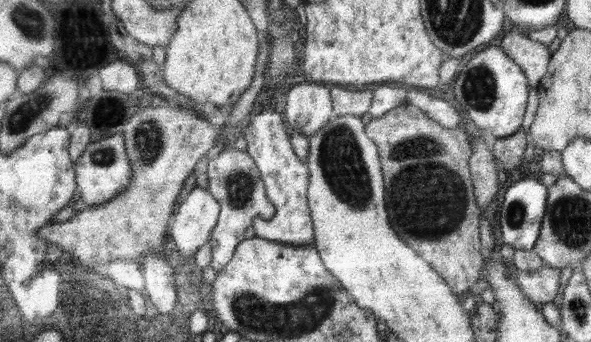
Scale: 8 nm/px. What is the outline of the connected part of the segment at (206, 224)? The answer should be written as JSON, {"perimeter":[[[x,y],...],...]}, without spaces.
{"perimeter":[[[191,185],[186,201],[171,223],[171,234],[179,251],[188,260],[196,257],[217,229],[222,214],[219,199],[204,187]]]}

